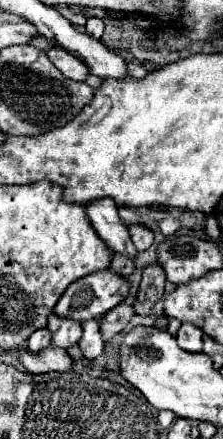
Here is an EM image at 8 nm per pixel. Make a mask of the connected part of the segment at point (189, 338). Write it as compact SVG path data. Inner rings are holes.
M184 323L178 331L178 345L184 351L200 353L202 351L202 337L204 337L204 331L200 331L198 327L194 327L190 323Z

